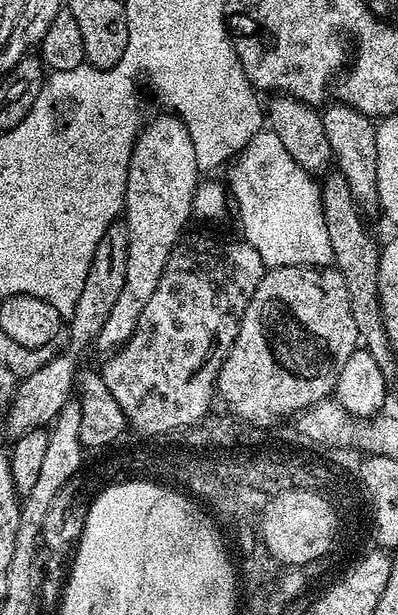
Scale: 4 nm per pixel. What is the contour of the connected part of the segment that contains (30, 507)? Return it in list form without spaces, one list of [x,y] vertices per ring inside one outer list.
[[[69,402],[69,404],[57,414],[56,419],[52,421],[50,427],[47,429],[48,441],[46,442],[46,455],[44,455],[42,467],[38,473],[38,479],[33,488],[30,489],[30,494],[23,496],[20,506],[20,521],[18,522],[20,540],[32,540],[32,536],[36,536],[36,528],[42,528],[42,524],[47,521],[50,506],[62,496],[62,490],[60,490],[60,488],[67,486],[68,479],[70,479],[79,468],[81,471],[81,422],[82,410],[80,409],[79,403]]]

